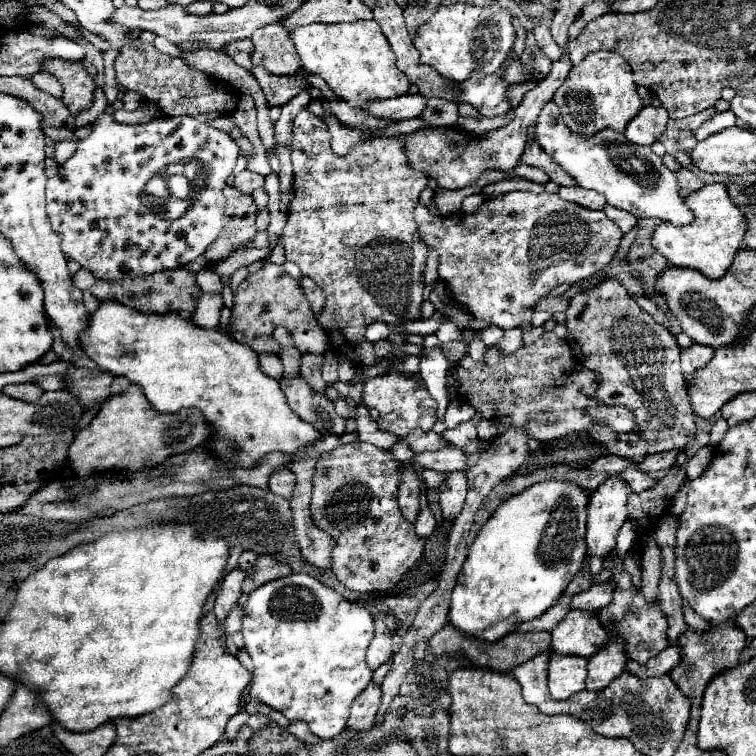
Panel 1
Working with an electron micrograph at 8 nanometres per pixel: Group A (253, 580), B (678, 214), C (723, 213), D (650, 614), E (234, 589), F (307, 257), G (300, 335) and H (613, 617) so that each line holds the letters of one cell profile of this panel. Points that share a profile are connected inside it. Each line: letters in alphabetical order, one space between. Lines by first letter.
A
B
C
D H
E
F
G

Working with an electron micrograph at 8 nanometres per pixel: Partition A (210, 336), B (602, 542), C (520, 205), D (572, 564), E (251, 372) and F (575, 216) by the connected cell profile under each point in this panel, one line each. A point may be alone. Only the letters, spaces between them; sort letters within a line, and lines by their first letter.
A E
B
C F
D

